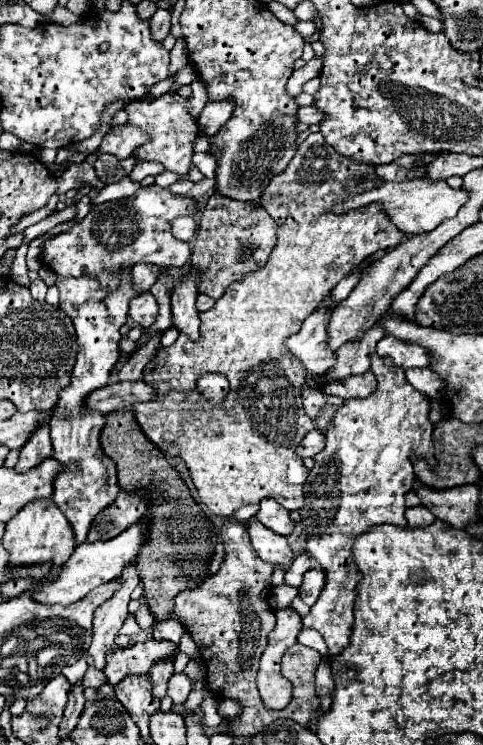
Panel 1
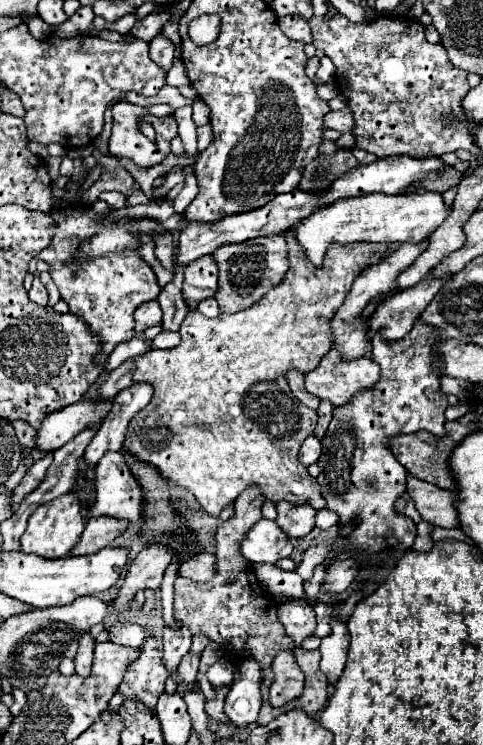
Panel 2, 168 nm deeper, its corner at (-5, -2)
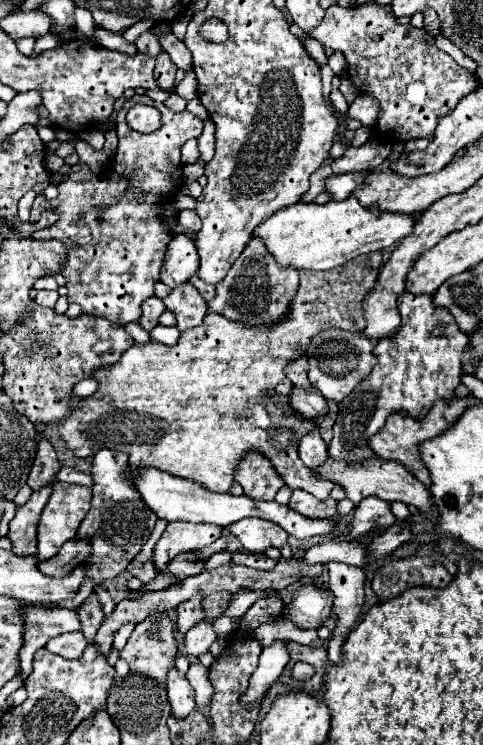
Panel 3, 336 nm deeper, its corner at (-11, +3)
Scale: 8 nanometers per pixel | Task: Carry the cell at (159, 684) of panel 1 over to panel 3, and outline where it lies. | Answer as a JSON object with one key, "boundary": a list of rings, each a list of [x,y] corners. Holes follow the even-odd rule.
{"boundary":[[[198,593],[192,599],[188,599],[176,607],[176,611],[178,611],[178,633],[180,635],[184,635],[192,625],[196,625],[200,619],[204,619],[202,599],[204,599],[204,595]]]}

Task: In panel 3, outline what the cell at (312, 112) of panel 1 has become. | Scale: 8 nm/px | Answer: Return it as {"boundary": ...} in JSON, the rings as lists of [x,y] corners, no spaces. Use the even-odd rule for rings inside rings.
{"boundary":[[[358,95],[356,101],[348,109],[348,117],[362,121],[364,125],[374,125],[380,111],[380,103],[372,95]]]}

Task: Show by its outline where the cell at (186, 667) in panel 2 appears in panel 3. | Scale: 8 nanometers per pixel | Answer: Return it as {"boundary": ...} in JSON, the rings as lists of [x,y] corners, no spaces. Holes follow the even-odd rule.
{"boundary":[[[202,619],[200,623],[196,623],[188,635],[184,637],[184,645],[186,645],[186,653],[190,657],[198,657],[200,653],[208,651],[212,641],[216,639],[216,633],[214,633],[214,627],[212,627],[212,621],[210,619]]]}

